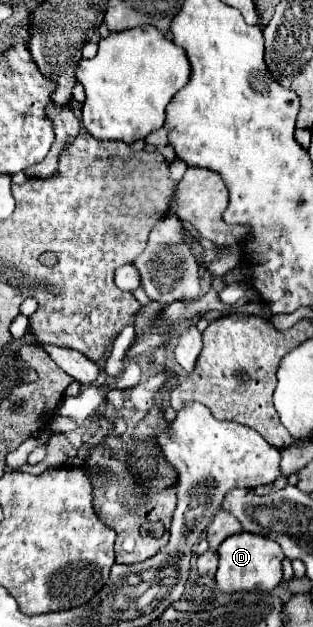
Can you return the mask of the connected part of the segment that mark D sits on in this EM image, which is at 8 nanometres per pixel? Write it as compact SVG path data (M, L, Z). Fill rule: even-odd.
M239 532L229 536L219 546L219 568L215 574L217 586L223 592L271 592L281 582L281 562L285 554L281 546L265 536Z

